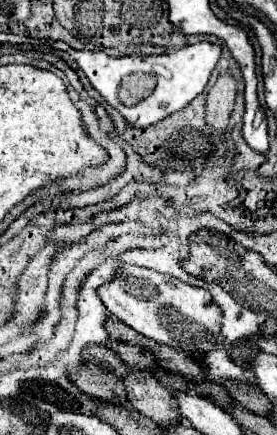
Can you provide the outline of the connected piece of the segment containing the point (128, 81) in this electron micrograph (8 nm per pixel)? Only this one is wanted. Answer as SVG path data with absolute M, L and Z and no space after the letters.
M209 42L179 48L173 54L131 54L121 58L113 58L103 52L77 52L67 44L59 44L55 48L69 52L89 78L91 86L103 96L103 100L113 106L127 120L129 126L137 128L151 126L167 118L169 114L185 108L193 98L197 98L205 90L209 76L221 56L221 48Z

